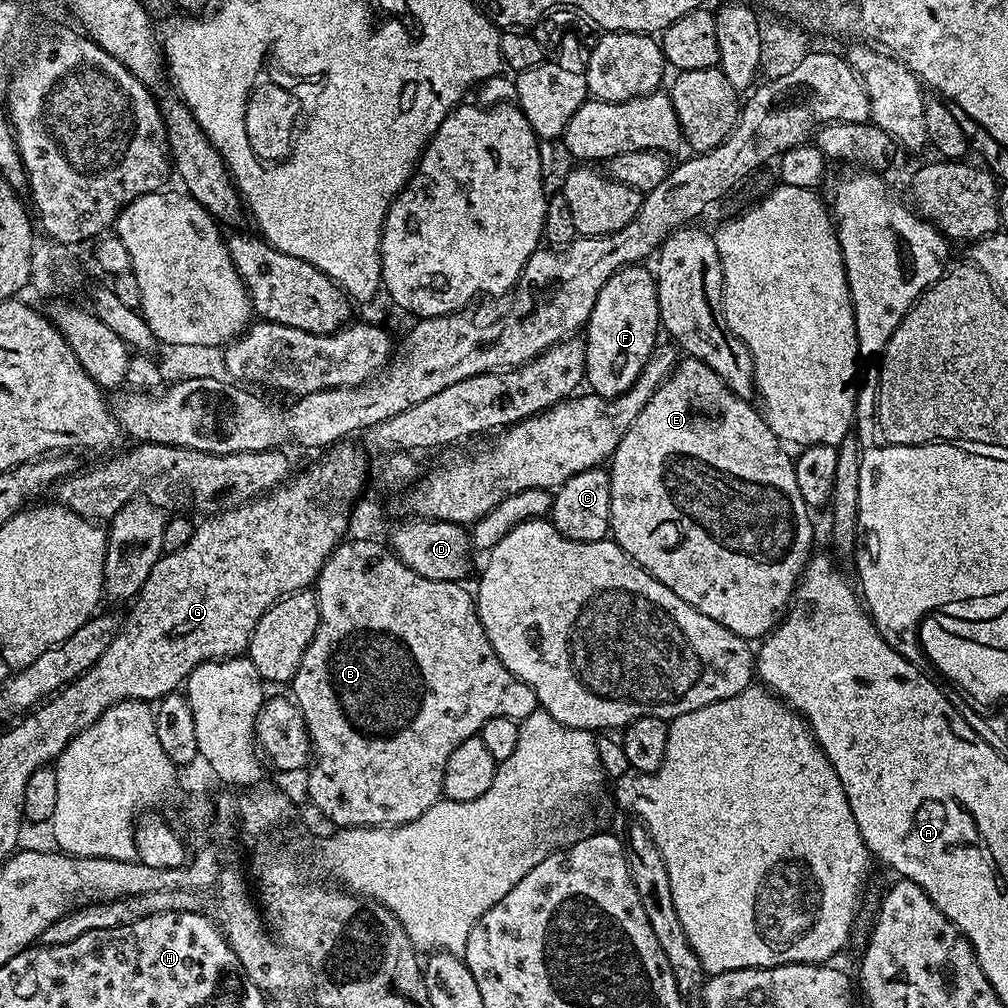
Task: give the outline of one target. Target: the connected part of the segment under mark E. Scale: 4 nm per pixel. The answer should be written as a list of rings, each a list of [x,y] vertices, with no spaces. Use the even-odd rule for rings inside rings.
[[[684,358],[677,363],[676,369],[670,374],[662,386],[646,402],[642,408],[642,414],[634,418],[634,426],[626,432],[626,438],[618,446],[618,450],[610,461],[610,475],[612,478],[612,502],[610,512],[612,514],[612,526],[610,529],[611,539],[623,552],[632,558],[632,561],[644,568],[662,586],[674,590],[682,602],[694,606],[706,618],[714,618],[726,630],[738,634],[749,642],[759,641],[776,629],[776,625],[784,619],[796,590],[796,585],[800,583],[800,575],[804,572],[804,567],[813,555],[812,549],[812,520],[808,503],[802,498],[802,493],[798,491],[798,478],[794,478],[796,465],[793,457],[788,457],[789,449],[776,437],[774,430],[764,420],[761,409],[755,403],[743,400],[741,396],[736,396],[724,385],[722,378],[714,374],[710,366],[706,366],[700,360]]]

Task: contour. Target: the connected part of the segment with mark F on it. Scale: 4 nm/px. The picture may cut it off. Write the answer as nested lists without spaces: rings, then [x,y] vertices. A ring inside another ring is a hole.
[[[629,266],[614,273],[602,286],[594,310],[590,310],[587,332],[583,337],[587,387],[608,400],[630,390],[656,351],[656,335],[662,332],[655,275],[644,266]]]

